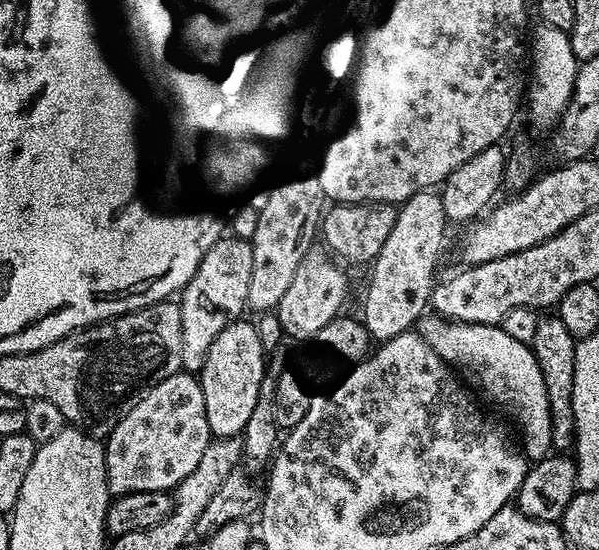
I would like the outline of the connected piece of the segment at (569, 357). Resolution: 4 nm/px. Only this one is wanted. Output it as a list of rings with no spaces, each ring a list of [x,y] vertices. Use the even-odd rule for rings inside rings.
[[[545,313],[540,316],[531,346],[533,356],[539,361],[539,369],[543,373],[543,385],[547,385],[547,403],[553,417],[551,441],[553,451],[557,453],[568,452],[574,446],[577,437],[577,422],[573,408],[577,345],[578,340],[569,332],[567,325],[563,325],[560,314]]]

